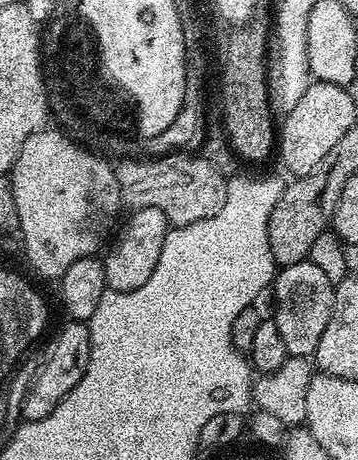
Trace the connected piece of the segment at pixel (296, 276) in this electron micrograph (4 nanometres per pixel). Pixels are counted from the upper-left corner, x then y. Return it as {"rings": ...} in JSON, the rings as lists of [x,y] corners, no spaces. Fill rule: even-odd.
{"rings":[[[308,259],[286,265],[276,274],[271,286],[271,293],[277,296],[273,320],[279,327],[288,356],[309,357],[316,352],[319,339],[333,314],[334,288],[334,282],[329,281],[327,275],[323,275],[323,271]]]}

